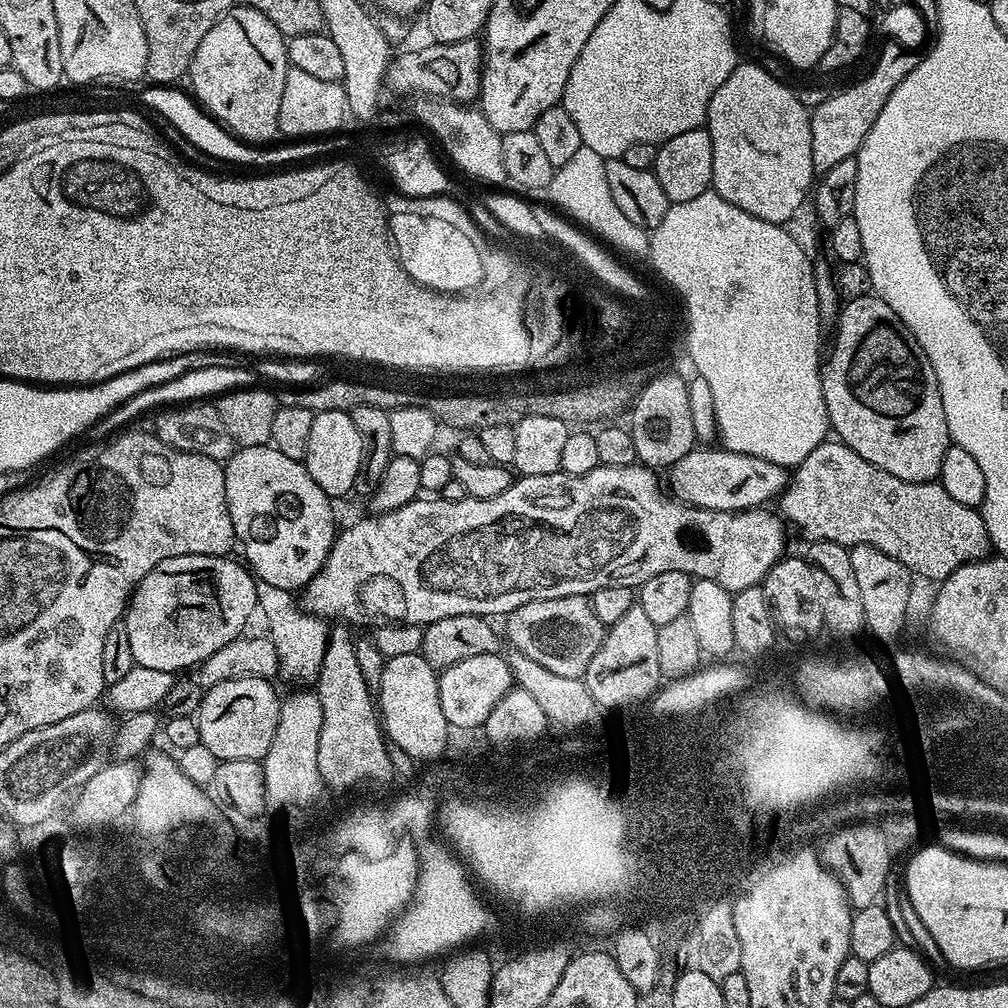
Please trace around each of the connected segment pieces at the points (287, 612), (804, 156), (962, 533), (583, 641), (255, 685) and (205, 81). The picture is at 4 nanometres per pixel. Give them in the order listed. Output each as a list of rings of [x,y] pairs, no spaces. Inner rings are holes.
[[[255,579],[256,605],[259,613],[270,623],[268,636],[278,651],[279,675],[292,682],[311,683],[321,670],[330,626],[323,617],[315,616],[301,607],[296,608],[293,596],[295,595],[291,589],[272,586],[268,582]]]
[[[737,63],[736,69],[730,74],[730,78],[726,78],[726,82],[722,82],[722,86],[718,86],[714,98],[710,98],[710,106],[708,107],[706,127],[710,134],[710,142],[714,142],[714,170],[712,171],[712,188],[714,191],[722,198],[726,198],[726,202],[746,210],[746,214],[754,214],[754,218],[762,218],[766,222],[774,222],[781,226],[787,225],[789,223],[787,220],[803,206],[807,196],[809,199],[814,188],[816,167],[812,161],[812,151],[810,150],[811,121],[810,110],[800,101],[795,87],[793,89],[787,88],[778,77],[771,76],[760,64]]]
[[[836,438],[825,439],[823,444],[806,454],[801,464],[796,465],[787,488],[778,497],[778,504],[779,515],[791,527],[793,524],[805,536],[805,541],[829,540],[849,550],[860,544],[874,546],[876,550],[882,550],[882,554],[898,558],[898,562],[917,577],[925,576],[933,582],[944,580],[958,570],[958,566],[985,559],[990,552],[988,525],[977,509],[954,502],[939,482],[915,484],[894,478],[894,474],[886,474],[886,470],[878,470],[878,466],[866,462],[866,458],[854,454],[850,446]]]
[[[567,596],[566,598],[550,598],[549,600],[535,600],[534,602],[526,602],[522,606],[518,606],[514,611],[509,612],[506,617],[508,623],[508,636],[506,632],[506,640],[512,643],[511,647],[515,651],[526,654],[526,658],[532,658],[534,662],[538,662],[538,666],[544,666],[546,670],[550,670],[550,674],[562,674],[562,678],[581,678],[584,672],[590,666],[590,658],[594,658],[594,654],[598,654],[598,650],[604,641],[606,625],[598,622],[598,617],[595,616],[592,609],[591,599],[587,596]]]
[[[234,678],[230,682],[218,682],[218,686],[205,691],[200,708],[194,717],[198,726],[200,743],[214,754],[219,761],[230,759],[250,759],[263,761],[266,750],[270,750],[270,742],[274,742],[274,730],[278,730],[278,714],[281,697],[272,689],[272,680],[262,678]]]
[[[233,6],[198,42],[198,50],[194,54],[188,73],[193,78],[192,96],[198,101],[200,108],[211,114],[229,132],[242,141],[272,142],[278,136],[278,106],[282,106],[282,86],[286,86],[288,63],[288,46],[286,38],[262,14],[253,8]]]

